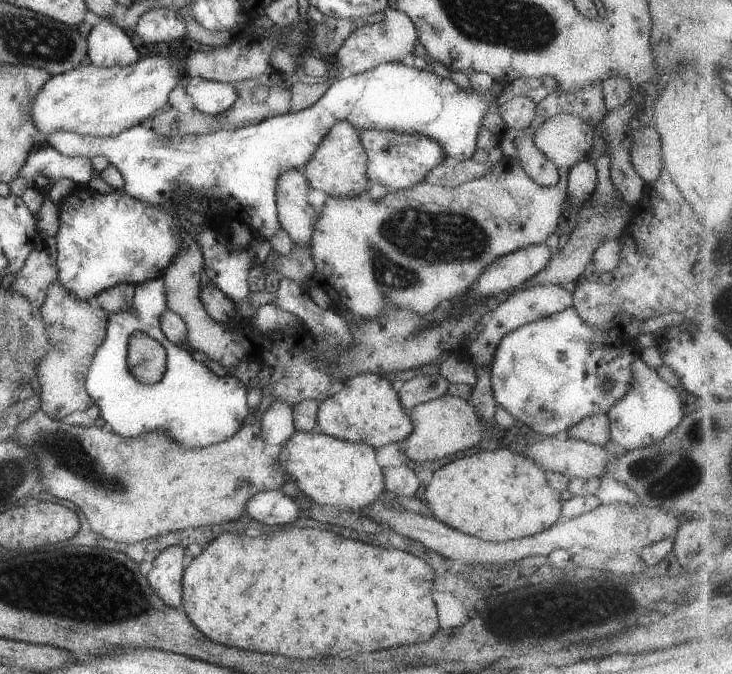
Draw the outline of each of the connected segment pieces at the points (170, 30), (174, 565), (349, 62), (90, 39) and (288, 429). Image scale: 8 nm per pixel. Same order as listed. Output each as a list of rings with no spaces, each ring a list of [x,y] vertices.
[[[166,7],[153,8],[139,17],[134,32],[145,43],[169,42],[186,36],[186,24],[177,11]]]
[[[168,546],[151,561],[151,569],[146,574],[152,591],[165,606],[179,609],[182,606],[183,554],[186,550]]]
[[[385,8],[384,19],[372,25],[363,25],[351,31],[342,45],[336,50],[335,64],[341,64],[346,73],[357,75],[374,69],[385,63],[401,63],[407,56],[412,56],[417,38],[414,24],[402,12]]]
[[[105,17],[90,28],[86,43],[86,55],[94,67],[124,67],[139,58],[124,29]]]
[[[283,399],[272,400],[258,423],[264,444],[281,445],[295,431],[292,423],[292,406]]]

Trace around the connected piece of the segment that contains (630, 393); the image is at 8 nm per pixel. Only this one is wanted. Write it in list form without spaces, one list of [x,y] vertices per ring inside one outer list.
[[[639,355],[628,366],[632,372],[630,387],[623,396],[615,401],[606,412],[609,421],[610,441],[616,442],[625,451],[649,446],[652,442],[662,439],[672,428],[675,428],[687,408],[688,399],[680,389],[665,383],[655,370],[649,368]]]

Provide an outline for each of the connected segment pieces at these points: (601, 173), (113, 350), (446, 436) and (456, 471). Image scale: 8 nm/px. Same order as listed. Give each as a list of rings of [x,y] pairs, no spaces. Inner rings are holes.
[[[601,150],[600,155],[594,162],[594,169],[596,170],[596,185],[594,191],[591,196],[585,200],[579,208],[577,208],[578,212],[578,220],[576,222],[576,230],[569,237],[565,245],[557,251],[557,253],[553,253],[550,256],[549,262],[545,265],[545,268],[542,268],[537,274],[534,274],[529,280],[526,280],[524,283],[521,283],[518,287],[513,288],[511,291],[515,289],[522,289],[525,287],[530,287],[536,284],[556,284],[563,285],[566,282],[575,281],[575,279],[585,270],[585,266],[592,259],[592,254],[595,252],[595,249],[605,240],[605,239],[615,239],[623,230],[623,227],[626,225],[628,221],[628,212],[630,211],[630,206],[623,202],[618,194],[618,191],[614,187],[614,184],[610,179],[610,160],[609,157],[603,153]]]
[[[161,275],[145,280],[145,282],[134,287],[132,306],[137,312],[137,316],[123,311],[108,313],[105,336],[92,354],[84,387],[98,408],[98,416],[111,426],[111,432],[122,437],[134,437],[143,435],[145,432],[153,432],[153,430],[165,430],[167,434],[171,434],[171,438],[175,438],[176,443],[181,442],[188,449],[200,449],[227,440],[229,436],[239,430],[241,422],[249,412],[245,394],[246,388],[238,378],[233,378],[231,375],[223,376],[223,378],[215,376],[211,370],[207,370],[205,364],[195,361],[187,350],[175,346],[165,338],[160,327],[161,313],[167,310],[164,292],[164,282]],[[135,331],[150,336],[166,350],[167,370],[157,384],[151,384],[151,386],[139,384],[127,372],[126,348],[128,337]]]
[[[446,392],[436,399],[415,405],[409,412],[412,431],[400,443],[401,452],[416,463],[432,461],[449,456],[459,450],[477,445],[483,439],[489,440],[492,427],[484,423],[468,399],[448,395]]]
[[[495,445],[457,458],[432,472],[421,496],[423,501],[430,504],[432,516],[449,528],[484,541],[499,542],[520,539],[549,528],[558,521],[562,505],[559,493],[549,486],[544,471],[531,459]]]

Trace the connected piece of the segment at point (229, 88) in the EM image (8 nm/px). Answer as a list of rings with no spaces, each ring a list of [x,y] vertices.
[[[199,77],[191,78],[185,86],[193,109],[206,115],[218,115],[227,110],[237,98],[233,84],[210,81]]]

